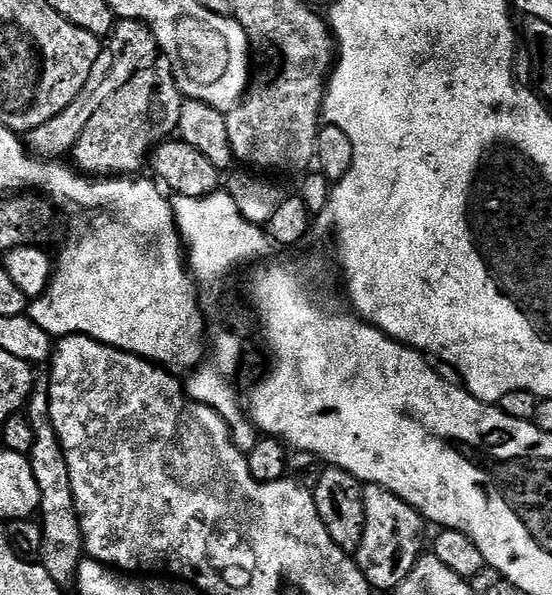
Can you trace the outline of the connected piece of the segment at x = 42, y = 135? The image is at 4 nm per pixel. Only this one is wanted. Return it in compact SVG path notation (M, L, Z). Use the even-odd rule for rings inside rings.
M119 19L115 23L114 31L105 41L104 47L95 55L93 64L89 65L86 81L78 93L67 99L64 110L56 114L44 126L36 126L31 132L25 133L24 140L31 152L43 158L62 158L73 153L80 134L84 134L84 126L88 126L90 119L96 115L96 110L124 86L142 68L153 68L159 63L160 49L152 30L143 20ZM106 44L106 49L105 48ZM103 51L103 52L102 52Z

